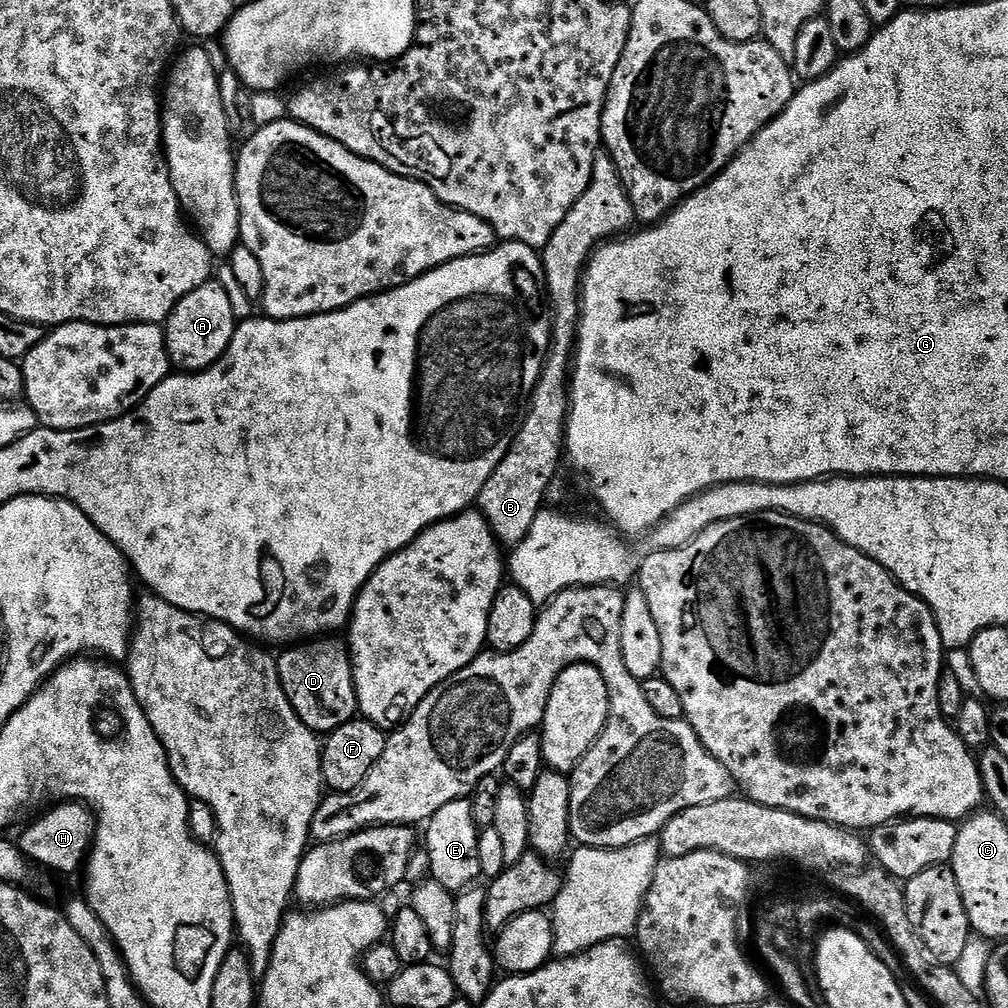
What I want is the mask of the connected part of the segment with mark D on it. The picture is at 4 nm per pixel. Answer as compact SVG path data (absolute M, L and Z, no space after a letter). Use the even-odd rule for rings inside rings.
M316 638L311 642L300 642L295 646L283 649L284 653L276 656L276 665L280 675L280 685L290 698L290 706L294 706L296 716L310 731L327 734L346 722L357 719L356 687L352 678L352 658L348 654L348 645L340 638Z

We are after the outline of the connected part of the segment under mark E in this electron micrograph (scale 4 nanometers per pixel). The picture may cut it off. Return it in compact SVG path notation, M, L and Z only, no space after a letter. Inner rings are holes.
M468 798L451 800L442 805L426 821L422 832L422 844L429 854L431 879L438 881L446 890L459 894L473 887L481 879L478 866L478 827L472 817L472 801Z

